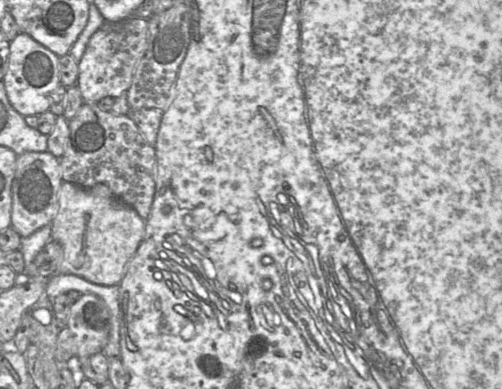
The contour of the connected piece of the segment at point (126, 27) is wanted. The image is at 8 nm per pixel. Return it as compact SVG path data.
M131 17L118 22L105 21L91 36L78 63L77 86L84 103L98 103L105 97L126 95L147 44L148 18Z

